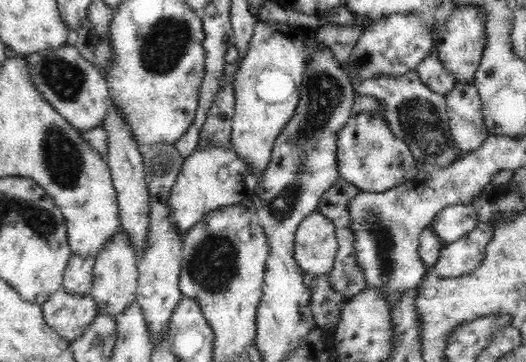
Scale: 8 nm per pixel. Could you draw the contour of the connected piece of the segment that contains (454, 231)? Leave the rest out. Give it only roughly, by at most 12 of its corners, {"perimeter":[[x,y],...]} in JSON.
{"perimeter":[[470,203],[438,211],[430,227],[444,243],[466,236],[477,222]]}

